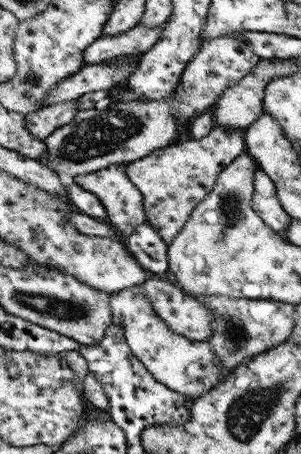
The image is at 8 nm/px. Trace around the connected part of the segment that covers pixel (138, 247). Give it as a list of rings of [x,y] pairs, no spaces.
[[[148,222],[140,224],[123,243],[134,253],[143,268],[149,268],[156,274],[163,274],[169,268],[167,262],[169,244],[163,242],[160,234],[155,232]]]

